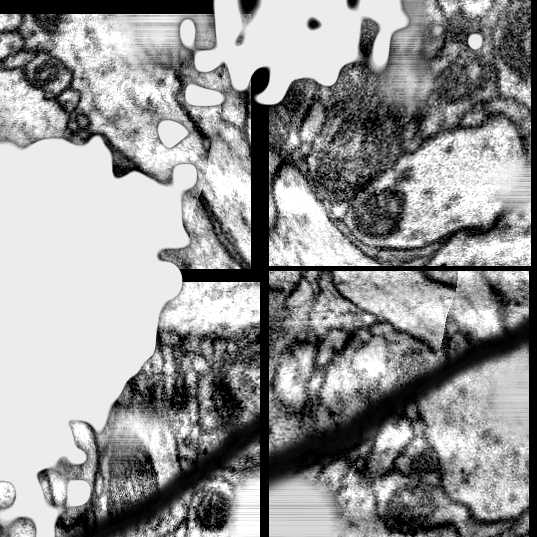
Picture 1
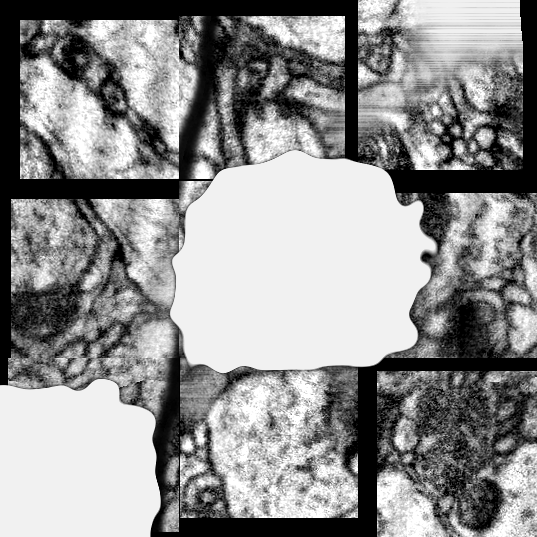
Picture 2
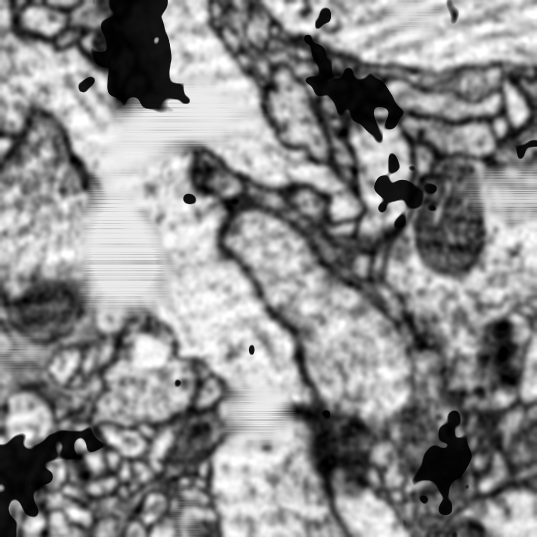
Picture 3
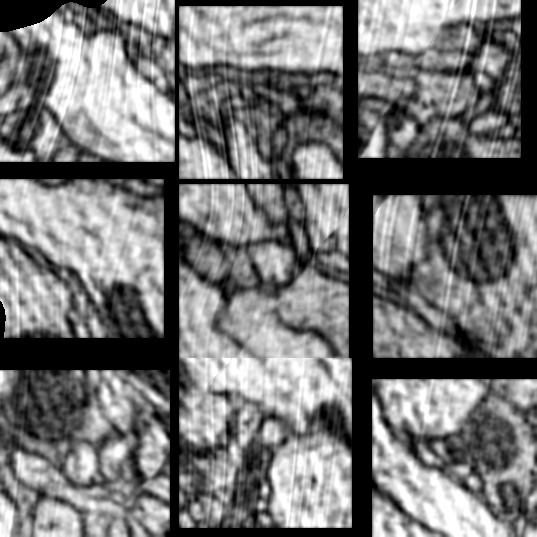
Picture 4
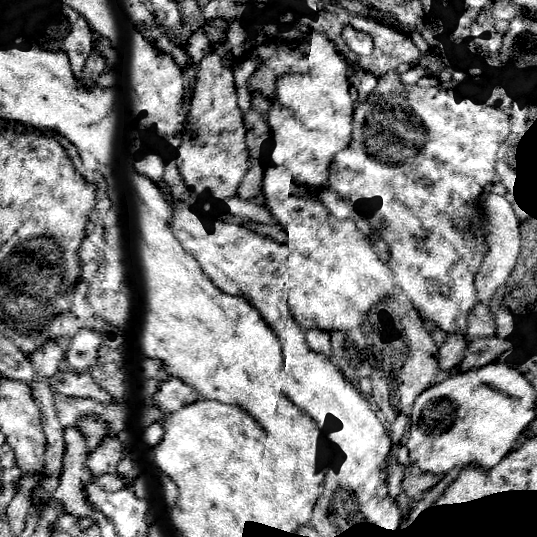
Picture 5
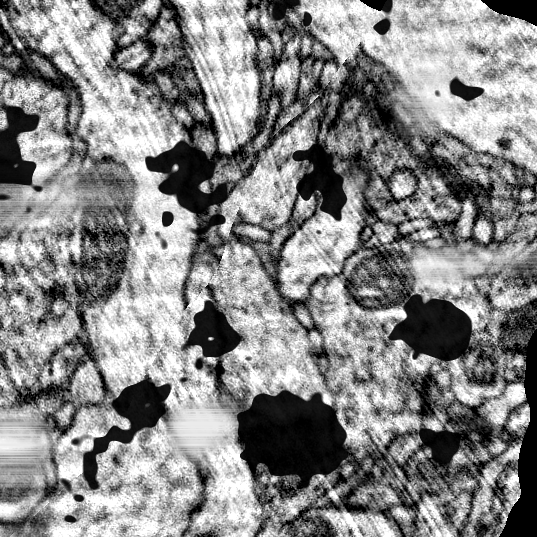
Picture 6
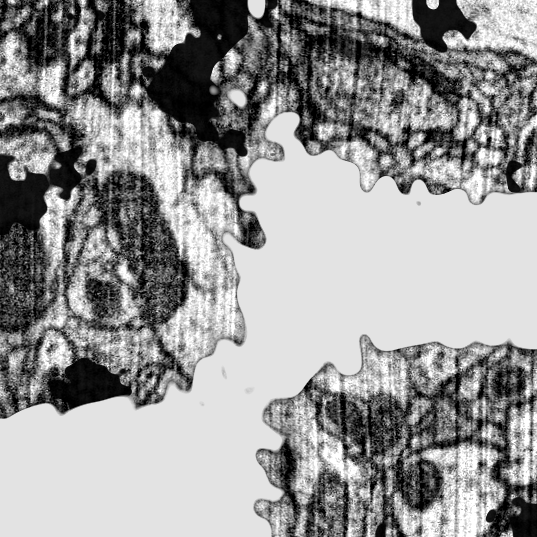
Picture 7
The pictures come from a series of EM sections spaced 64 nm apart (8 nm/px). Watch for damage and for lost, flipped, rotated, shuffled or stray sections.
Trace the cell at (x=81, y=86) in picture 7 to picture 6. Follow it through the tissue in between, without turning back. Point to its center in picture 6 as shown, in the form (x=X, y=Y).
(x=132, y=60)

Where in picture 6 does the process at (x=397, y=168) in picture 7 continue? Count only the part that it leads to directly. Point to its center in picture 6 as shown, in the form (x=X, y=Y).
(x=385, y=232)

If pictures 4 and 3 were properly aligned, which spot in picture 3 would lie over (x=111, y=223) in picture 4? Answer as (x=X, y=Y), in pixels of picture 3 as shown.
(x=156, y=166)

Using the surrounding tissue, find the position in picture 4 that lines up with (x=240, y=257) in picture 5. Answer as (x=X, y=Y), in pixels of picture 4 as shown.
(x=316, y=294)

